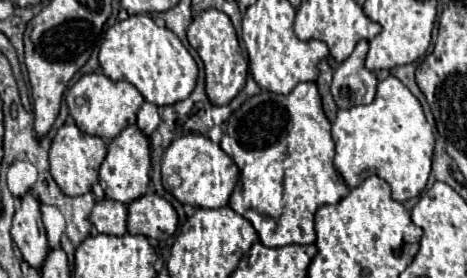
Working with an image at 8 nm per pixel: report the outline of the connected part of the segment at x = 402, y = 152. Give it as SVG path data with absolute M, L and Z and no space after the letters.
M388 76L378 84L372 104L338 110L338 116L332 122L332 140L336 144L334 166L350 188L360 186L370 174L376 174L390 184L396 202L416 198L426 188L434 132L426 122L418 98L396 76Z

